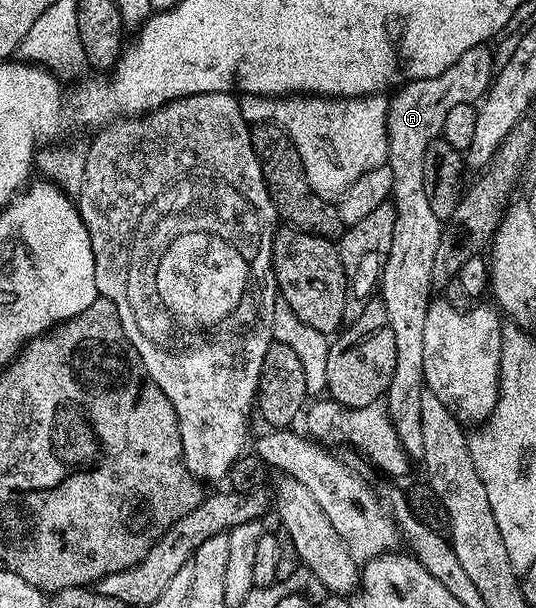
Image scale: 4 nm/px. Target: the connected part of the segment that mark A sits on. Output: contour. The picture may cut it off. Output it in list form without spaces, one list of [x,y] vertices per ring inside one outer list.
[[[484,45],[474,49],[466,49],[466,53],[462,53],[462,57],[458,57],[458,61],[454,61],[454,65],[450,65],[450,69],[446,69],[438,77],[413,79],[405,83],[388,99],[388,162],[386,165],[394,173],[394,185],[392,186],[390,201],[396,207],[396,216],[394,217],[394,237],[390,241],[390,253],[384,262],[384,272],[380,274],[378,298],[386,305],[390,329],[394,329],[396,360],[394,361],[394,373],[390,377],[386,392],[386,406],[390,421],[398,433],[400,447],[416,461],[423,460],[424,457],[420,417],[420,394],[426,389],[424,366],[422,365],[422,332],[426,325],[428,304],[434,295],[432,270],[434,269],[434,253],[438,250],[442,226],[442,220],[434,217],[434,213],[430,213],[426,189],[422,185],[424,154],[430,145],[430,141],[441,138],[442,121],[453,105],[459,103],[475,104],[487,92],[494,78],[492,55],[487,51],[488,49]]]

